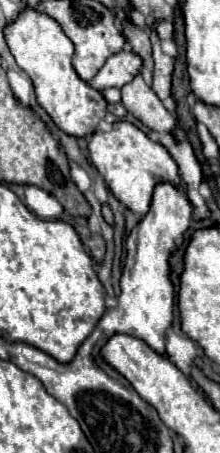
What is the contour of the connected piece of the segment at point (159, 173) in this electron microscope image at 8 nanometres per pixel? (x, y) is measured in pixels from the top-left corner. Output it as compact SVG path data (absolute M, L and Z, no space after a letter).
M117 120L117 128L109 132L95 132L87 144L91 162L105 178L111 194L135 214L145 214L151 204L151 194L157 182L179 184L179 170L171 154L159 144L151 142L137 126L127 120Z

